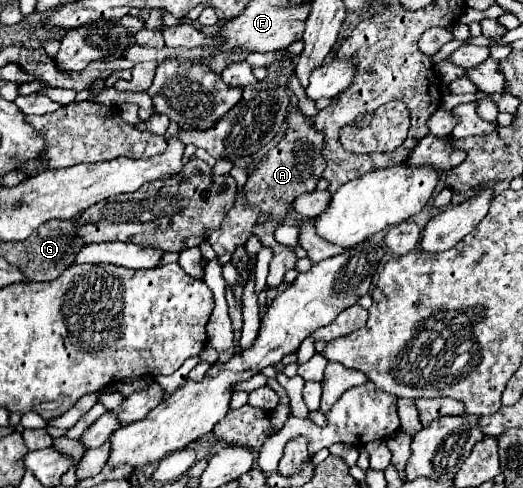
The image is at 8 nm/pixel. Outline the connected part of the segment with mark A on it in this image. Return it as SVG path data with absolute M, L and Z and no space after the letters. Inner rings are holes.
M290 108L286 126L288 128L286 128L286 134L282 136L282 140L258 164L254 164L254 168L244 184L244 194L236 194L234 206L224 216L220 228L208 236L208 242L212 244L212 248L218 256L224 252L234 254L234 250L238 246L246 246L246 240L250 236L258 236L262 246L272 248L272 254L274 254L270 260L268 286L278 286L282 282L284 272L294 268L296 260L298 260L290 248L286 248L274 240L274 230L280 224L284 224L284 218L286 218L288 210L292 208L296 196L316 190L316 184L320 182L322 172L326 168L326 160L322 154L324 134L318 128L314 128L312 118L308 118L300 108ZM260 214L268 216L268 220L262 224L258 222Z

